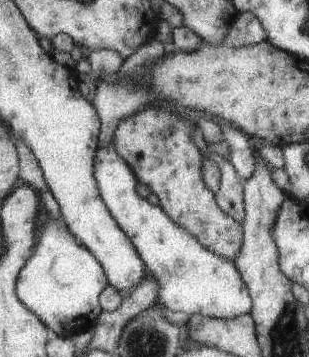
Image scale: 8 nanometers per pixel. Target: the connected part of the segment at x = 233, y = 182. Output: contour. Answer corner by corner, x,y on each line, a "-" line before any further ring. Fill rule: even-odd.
214,153
213,160
221,169
221,184
215,193
218,207
230,217
233,217
240,225
245,220
245,203
243,200
243,185
232,164
225,157

